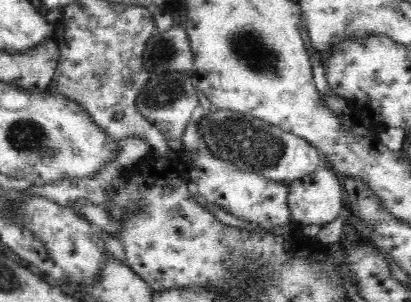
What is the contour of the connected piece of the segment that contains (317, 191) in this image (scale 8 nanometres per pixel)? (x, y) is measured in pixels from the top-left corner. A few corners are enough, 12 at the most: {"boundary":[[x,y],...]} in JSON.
{"boundary":[[328,166],[290,183],[287,204],[303,226],[346,210],[342,177]]}

